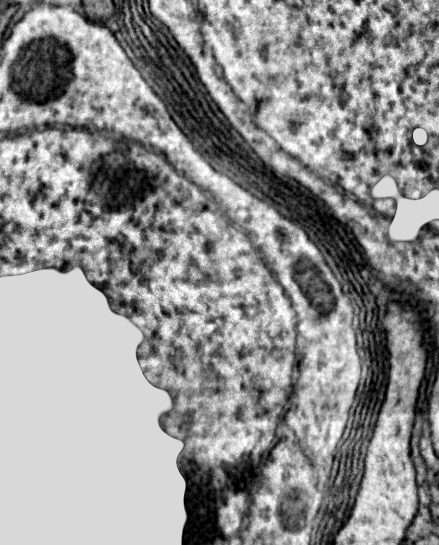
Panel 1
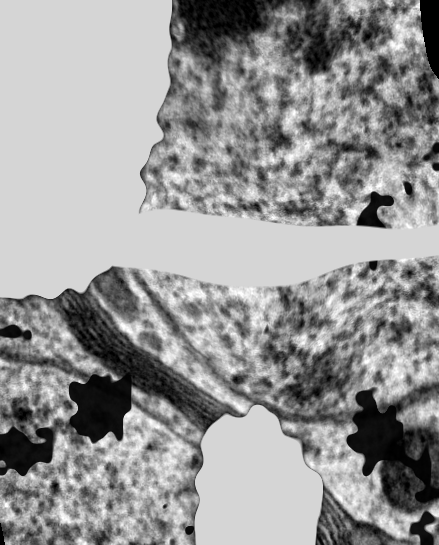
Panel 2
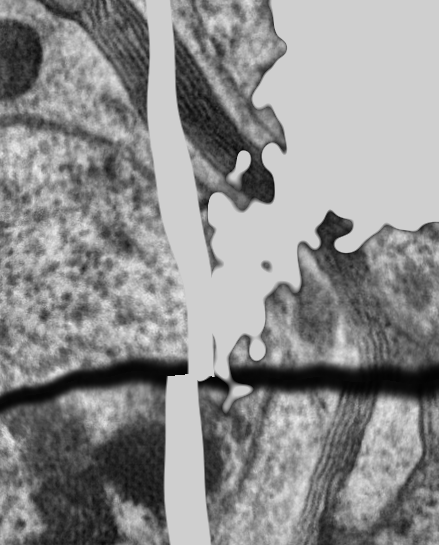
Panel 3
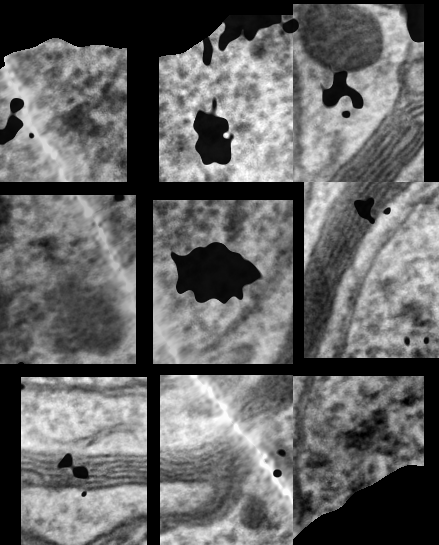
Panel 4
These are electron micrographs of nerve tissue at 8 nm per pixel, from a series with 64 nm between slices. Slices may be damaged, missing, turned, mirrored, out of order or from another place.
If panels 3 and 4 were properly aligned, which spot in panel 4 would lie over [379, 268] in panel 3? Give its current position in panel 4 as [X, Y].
[278, 425]

